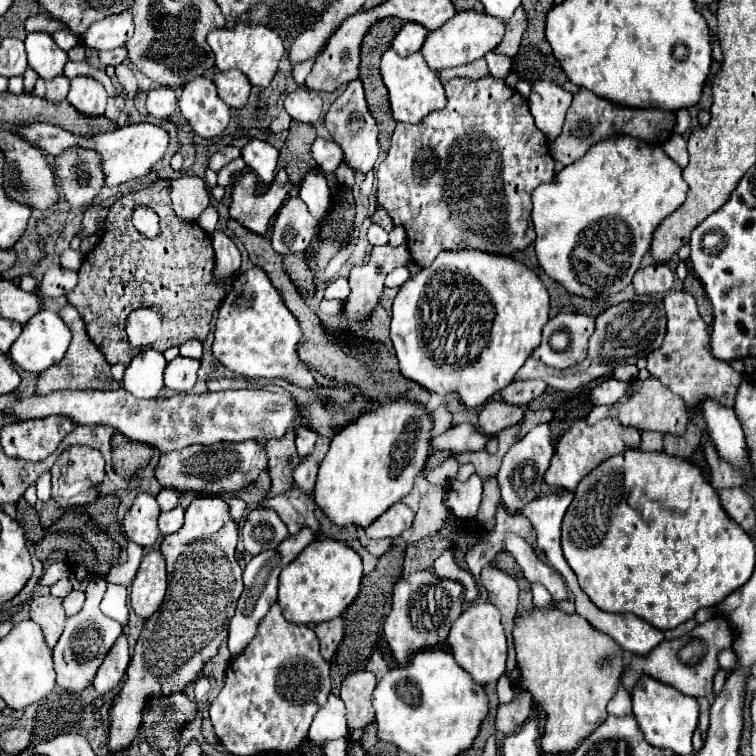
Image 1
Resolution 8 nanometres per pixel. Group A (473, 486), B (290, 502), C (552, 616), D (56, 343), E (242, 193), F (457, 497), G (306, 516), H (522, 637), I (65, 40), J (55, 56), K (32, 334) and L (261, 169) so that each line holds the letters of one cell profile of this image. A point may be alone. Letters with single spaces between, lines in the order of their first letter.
A F
B G
C H
D K
E
I
J
L

